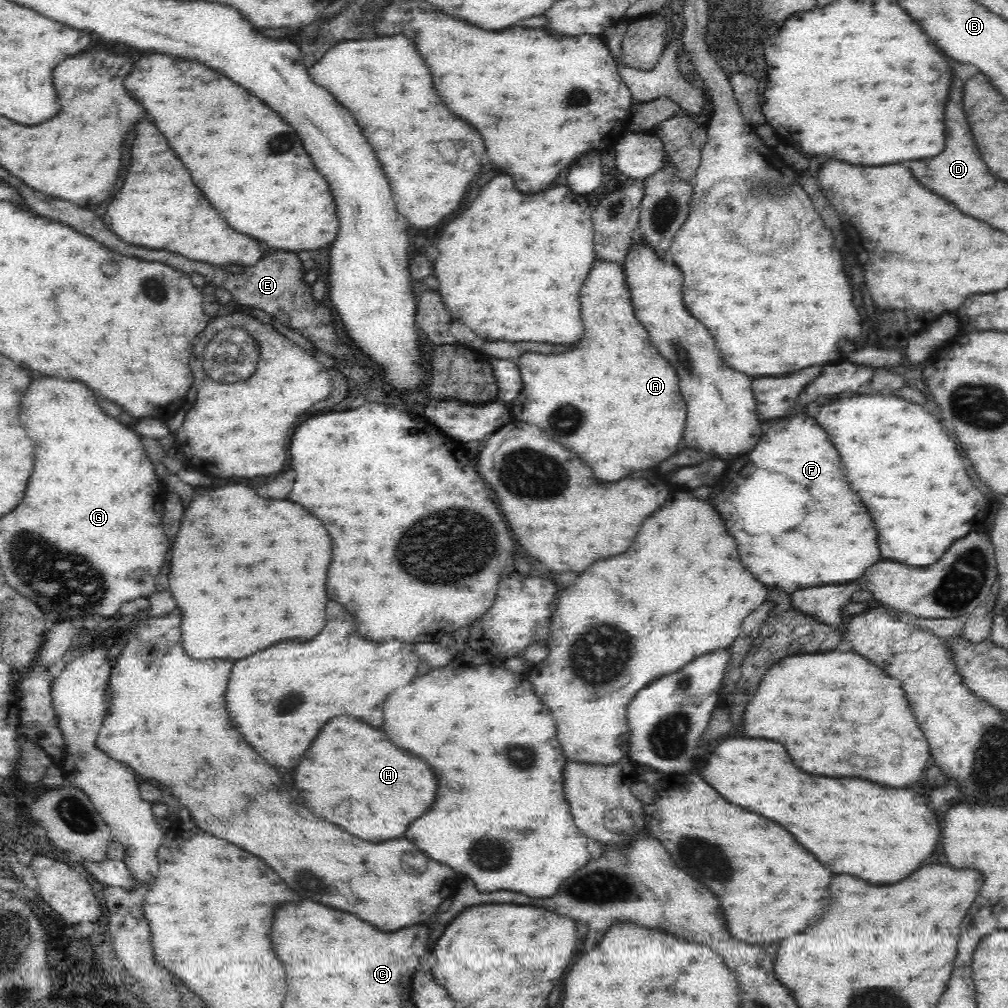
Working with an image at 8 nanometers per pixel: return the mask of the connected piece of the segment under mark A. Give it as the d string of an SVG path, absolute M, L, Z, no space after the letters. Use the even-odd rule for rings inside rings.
M596 260L598 262L594 262L580 292L584 338L574 350L560 356L536 352L520 356L518 368L524 386L508 407L516 422L533 424L544 432L552 432L552 440L576 452L600 480L614 482L634 470L650 468L678 452L682 428L686 426L686 404L682 404L682 396L678 396L677 372L670 368L669 360L658 356L647 330L634 314L630 291L626 287L625 269L618 263Z

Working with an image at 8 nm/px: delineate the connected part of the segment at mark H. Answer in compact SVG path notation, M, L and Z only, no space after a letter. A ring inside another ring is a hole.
M336 716L320 730L310 750L304 754L304 758L294 770L294 784L300 790L304 798L304 806L308 810L312 810L316 816L326 818L328 822L342 826L346 832L370 842L402 838L410 822L422 816L426 808L434 804L430 800L436 792L434 776L422 760L406 756L400 748L388 742L382 730L374 730L372 726L362 724L350 716ZM340 800L348 804L348 810L342 804L342 816L336 814L336 806L340 804Z

